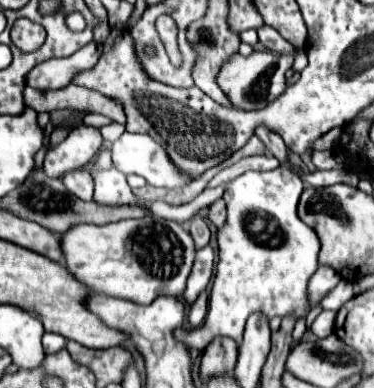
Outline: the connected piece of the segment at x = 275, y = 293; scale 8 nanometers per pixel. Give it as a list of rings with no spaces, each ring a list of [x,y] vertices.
[[[285,167],[273,171],[247,171],[225,185],[223,199],[227,203],[227,223],[217,231],[219,241],[219,263],[217,263],[217,283],[213,281],[209,293],[209,311],[199,329],[175,331],[175,337],[188,348],[204,350],[215,337],[231,337],[237,345],[243,341],[243,329],[253,313],[273,317],[293,317],[303,319],[311,311],[307,283],[319,269],[319,237],[297,217],[297,201],[305,189],[303,181]]]

